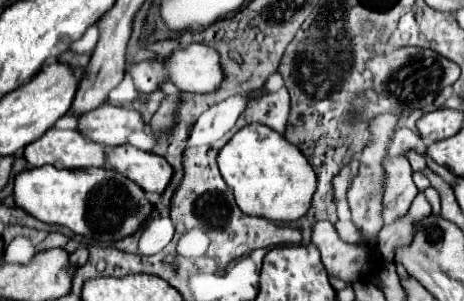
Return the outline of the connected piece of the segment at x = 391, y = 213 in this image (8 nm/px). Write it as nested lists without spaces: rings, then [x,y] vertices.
[[[387,156],[383,160],[385,180],[383,180],[383,224],[393,224],[395,220],[407,216],[413,198],[417,196],[417,186],[413,184],[413,170],[407,158]]]

